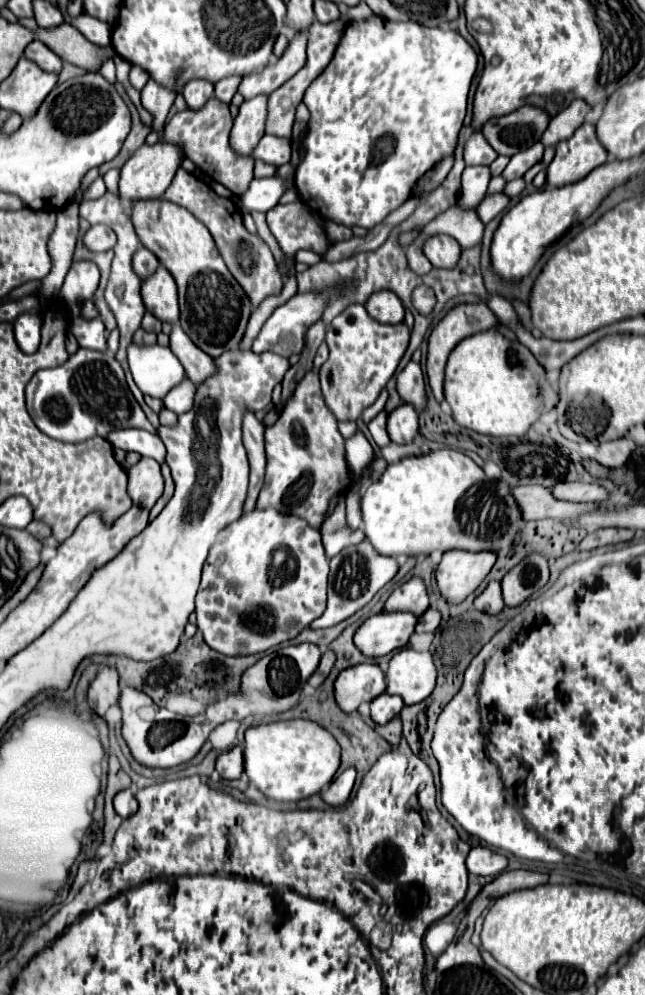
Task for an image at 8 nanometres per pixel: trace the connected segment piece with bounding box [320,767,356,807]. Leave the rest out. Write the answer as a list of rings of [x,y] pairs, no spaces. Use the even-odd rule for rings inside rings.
[[[352,767],[346,769],[342,775],[338,775],[338,777],[328,785],[328,789],[324,789],[324,791],[320,793],[322,801],[328,803],[328,805],[332,805],[332,807],[344,805],[344,803],[348,801],[348,797],[350,797],[354,779],[356,779],[356,771],[352,771]]]

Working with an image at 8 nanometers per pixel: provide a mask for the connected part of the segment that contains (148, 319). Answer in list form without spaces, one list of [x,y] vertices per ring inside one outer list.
[[[146,313],[144,315],[144,319],[142,319],[142,329],[144,331],[148,331],[148,333],[160,333],[162,331],[162,323],[154,317],[154,315],[150,315],[150,313]]]

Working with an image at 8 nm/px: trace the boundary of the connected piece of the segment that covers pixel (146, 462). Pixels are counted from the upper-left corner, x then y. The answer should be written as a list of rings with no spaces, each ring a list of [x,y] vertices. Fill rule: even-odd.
[[[142,457],[132,469],[128,469],[128,495],[134,505],[152,509],[164,491],[164,477],[160,465],[154,459]]]

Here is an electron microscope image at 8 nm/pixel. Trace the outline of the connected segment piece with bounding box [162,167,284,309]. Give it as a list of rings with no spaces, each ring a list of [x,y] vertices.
[[[182,167],[176,171],[174,181],[170,183],[166,195],[162,197],[166,201],[178,203],[180,207],[186,207],[188,211],[192,211],[192,215],[196,215],[212,233],[216,247],[228,267],[228,271],[234,275],[234,279],[240,283],[240,287],[244,287],[252,307],[256,309],[268,295],[276,295],[276,291],[280,291],[280,287],[284,285],[284,277],[280,275],[280,269],[274,261],[272,251],[268,249],[268,245],[254,233],[250,233],[244,223],[242,223],[242,213],[240,209],[224,197],[218,197],[206,183],[202,183],[200,179],[196,179],[194,175],[190,175],[188,171],[184,171]]]

